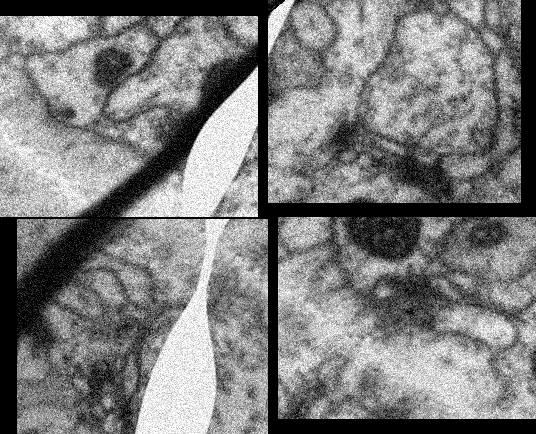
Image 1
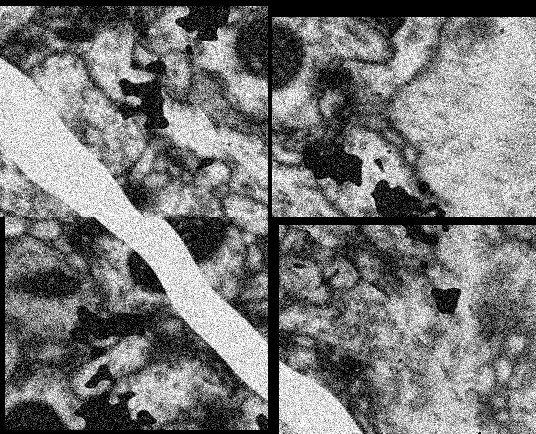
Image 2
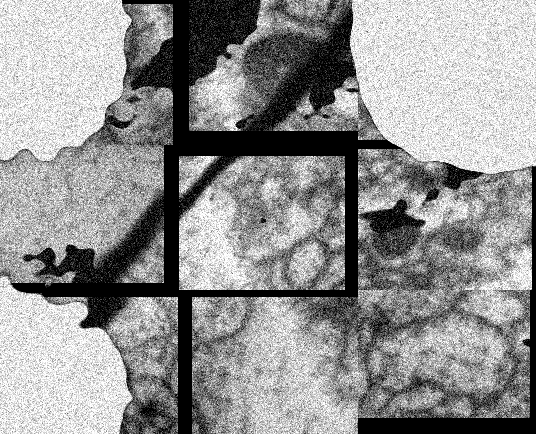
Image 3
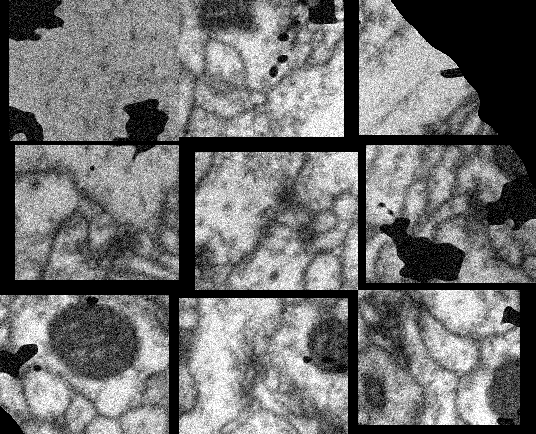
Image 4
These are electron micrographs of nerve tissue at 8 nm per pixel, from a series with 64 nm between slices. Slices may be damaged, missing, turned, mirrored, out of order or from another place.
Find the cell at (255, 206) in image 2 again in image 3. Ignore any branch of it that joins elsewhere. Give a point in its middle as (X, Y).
(309, 260)

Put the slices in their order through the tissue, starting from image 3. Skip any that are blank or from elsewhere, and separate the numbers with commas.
3, 4, 1, 2

